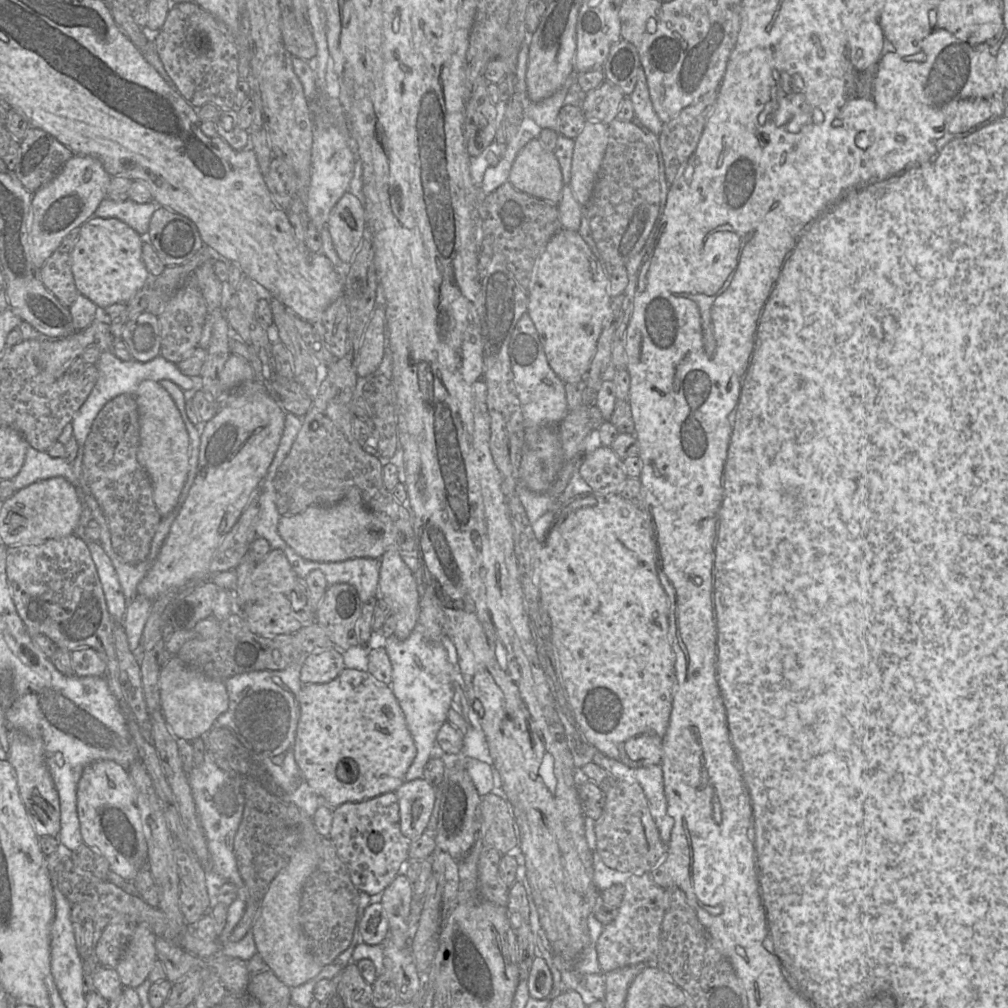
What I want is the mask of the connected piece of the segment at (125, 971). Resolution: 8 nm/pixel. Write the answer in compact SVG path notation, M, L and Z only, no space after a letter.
M146 923L137 924L116 970L123 986L137 988L149 976L157 954L156 936Z

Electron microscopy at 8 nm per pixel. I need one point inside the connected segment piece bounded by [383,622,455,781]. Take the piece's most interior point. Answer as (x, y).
(422, 677)

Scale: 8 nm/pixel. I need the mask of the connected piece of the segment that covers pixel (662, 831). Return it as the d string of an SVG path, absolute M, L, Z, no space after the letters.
M600 751L594 754L592 762L615 778L626 780L629 783L637 782L641 786L661 840L667 845L671 839L674 821L668 813L661 765L629 767Z

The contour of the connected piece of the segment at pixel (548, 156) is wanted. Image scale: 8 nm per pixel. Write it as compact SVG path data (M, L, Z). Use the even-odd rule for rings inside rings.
M538 140L529 141L518 153L508 178L517 190L558 205L564 185L559 162Z

